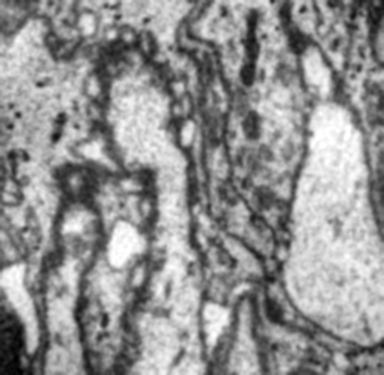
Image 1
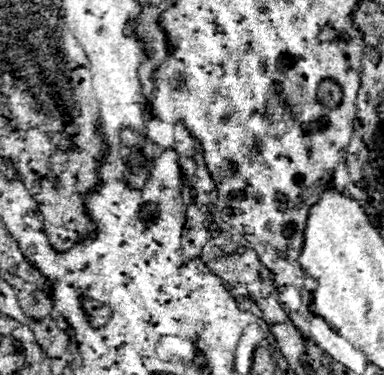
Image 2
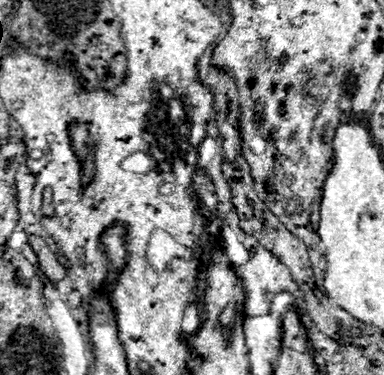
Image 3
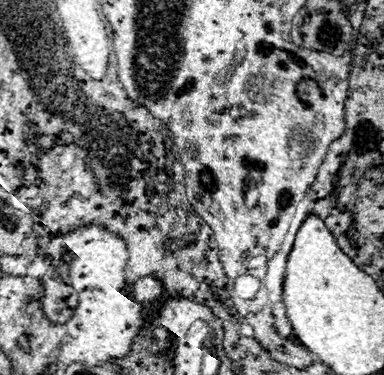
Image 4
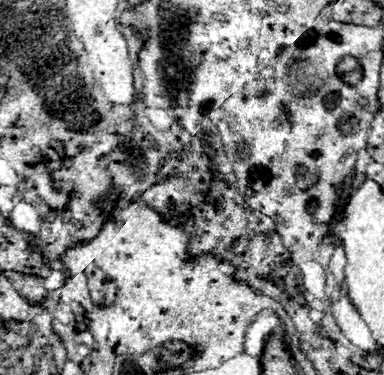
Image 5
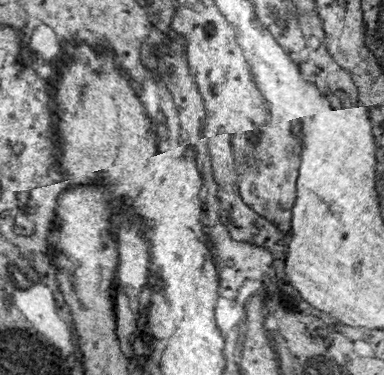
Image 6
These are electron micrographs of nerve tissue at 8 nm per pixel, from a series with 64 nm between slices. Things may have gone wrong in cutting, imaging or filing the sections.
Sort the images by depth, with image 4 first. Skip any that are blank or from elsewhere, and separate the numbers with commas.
4, 5, 2, 3, 1, 6

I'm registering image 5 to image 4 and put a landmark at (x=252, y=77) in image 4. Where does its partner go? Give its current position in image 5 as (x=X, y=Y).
(x=295, y=67)

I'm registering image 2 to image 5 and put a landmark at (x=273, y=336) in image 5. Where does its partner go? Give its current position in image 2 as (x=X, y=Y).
(x=258, y=356)

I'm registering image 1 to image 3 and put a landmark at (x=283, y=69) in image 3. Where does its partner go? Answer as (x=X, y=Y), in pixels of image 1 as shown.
(x=252, y=58)

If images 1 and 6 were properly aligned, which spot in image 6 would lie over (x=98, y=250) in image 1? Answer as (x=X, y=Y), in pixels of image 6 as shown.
(x=113, y=267)

